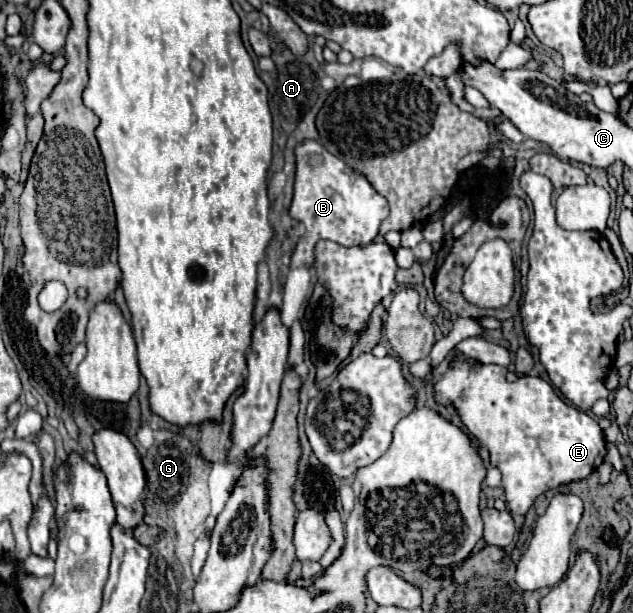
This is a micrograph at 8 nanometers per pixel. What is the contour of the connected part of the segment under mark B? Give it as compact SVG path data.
M304 140L296 144L296 182L290 216L304 222L306 234L300 238L292 254L292 266L310 264L318 240L332 240L340 246L370 244L380 230L382 220L388 216L388 202L380 196L366 178L354 174L340 158L332 156L322 144Z

